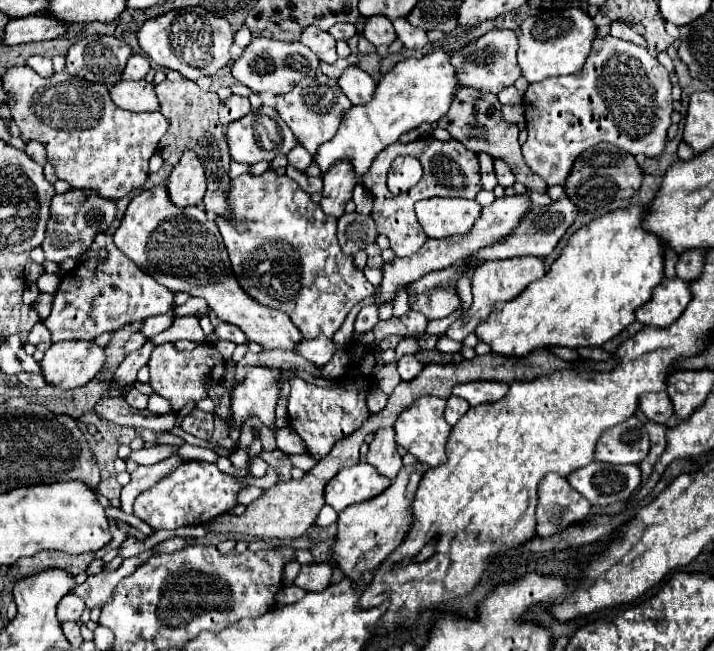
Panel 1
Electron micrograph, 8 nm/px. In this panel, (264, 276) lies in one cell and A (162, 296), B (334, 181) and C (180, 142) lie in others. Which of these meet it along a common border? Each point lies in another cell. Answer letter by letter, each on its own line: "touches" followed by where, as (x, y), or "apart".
A: apart
B: touches (326, 213)
C: touches (227, 203)

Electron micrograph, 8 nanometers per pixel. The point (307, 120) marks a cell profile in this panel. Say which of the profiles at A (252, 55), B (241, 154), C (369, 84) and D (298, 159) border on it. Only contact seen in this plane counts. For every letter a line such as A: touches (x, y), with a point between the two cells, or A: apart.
A: touches (296, 84)
B: touches (286, 125)
C: touches (344, 93)
D: touches (305, 148)

